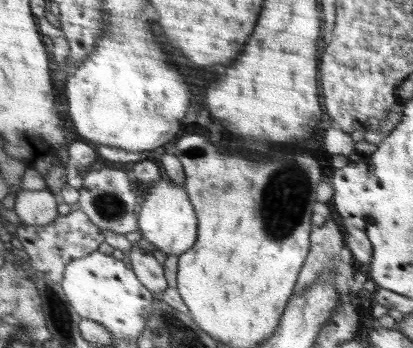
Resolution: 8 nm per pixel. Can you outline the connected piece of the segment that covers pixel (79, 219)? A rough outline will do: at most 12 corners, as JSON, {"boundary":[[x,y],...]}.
{"boundary":[[81,210],[17,234],[38,275],[60,284],[67,265],[106,235]]}

